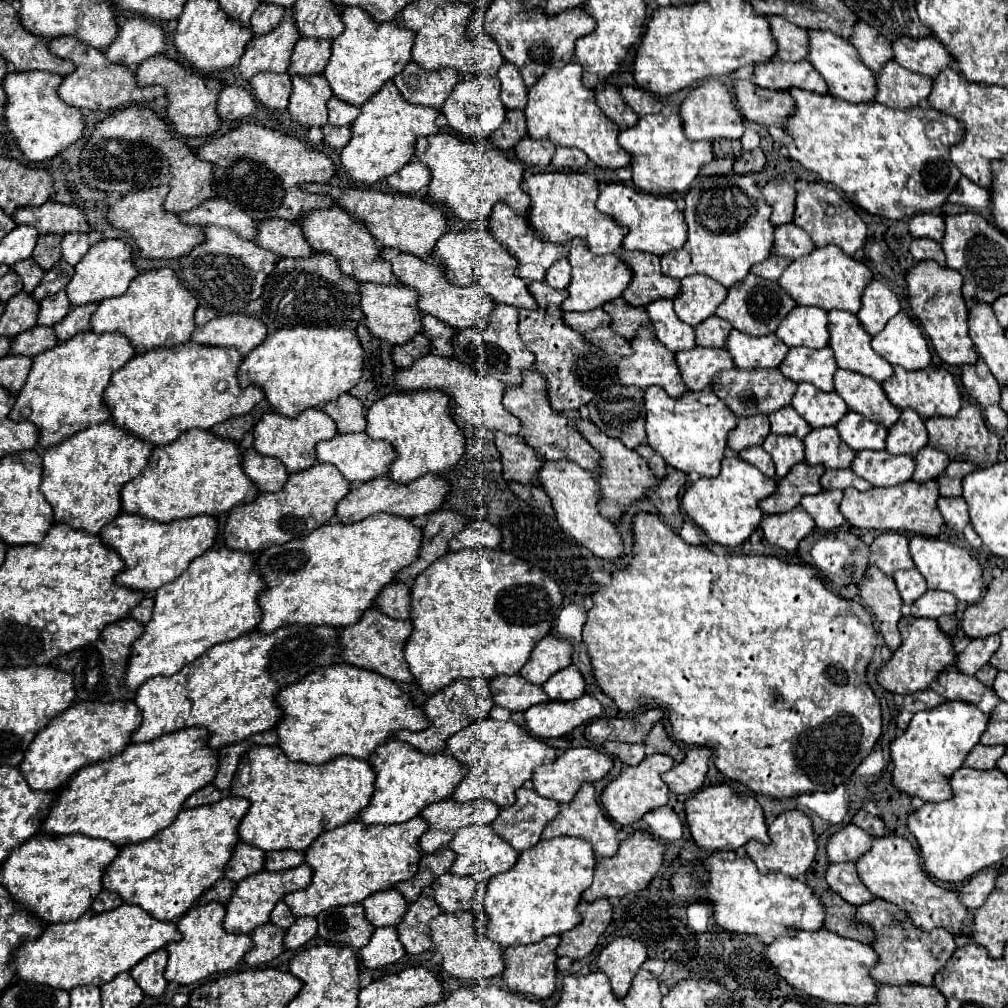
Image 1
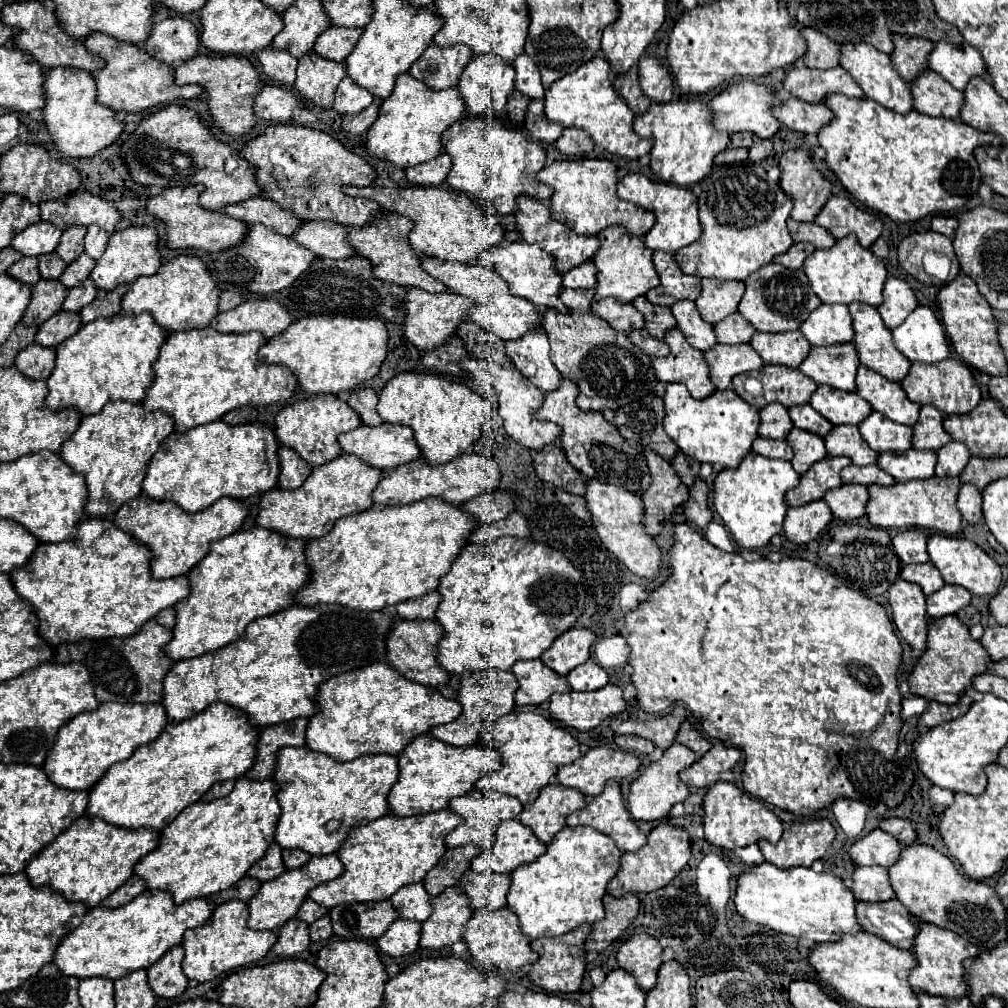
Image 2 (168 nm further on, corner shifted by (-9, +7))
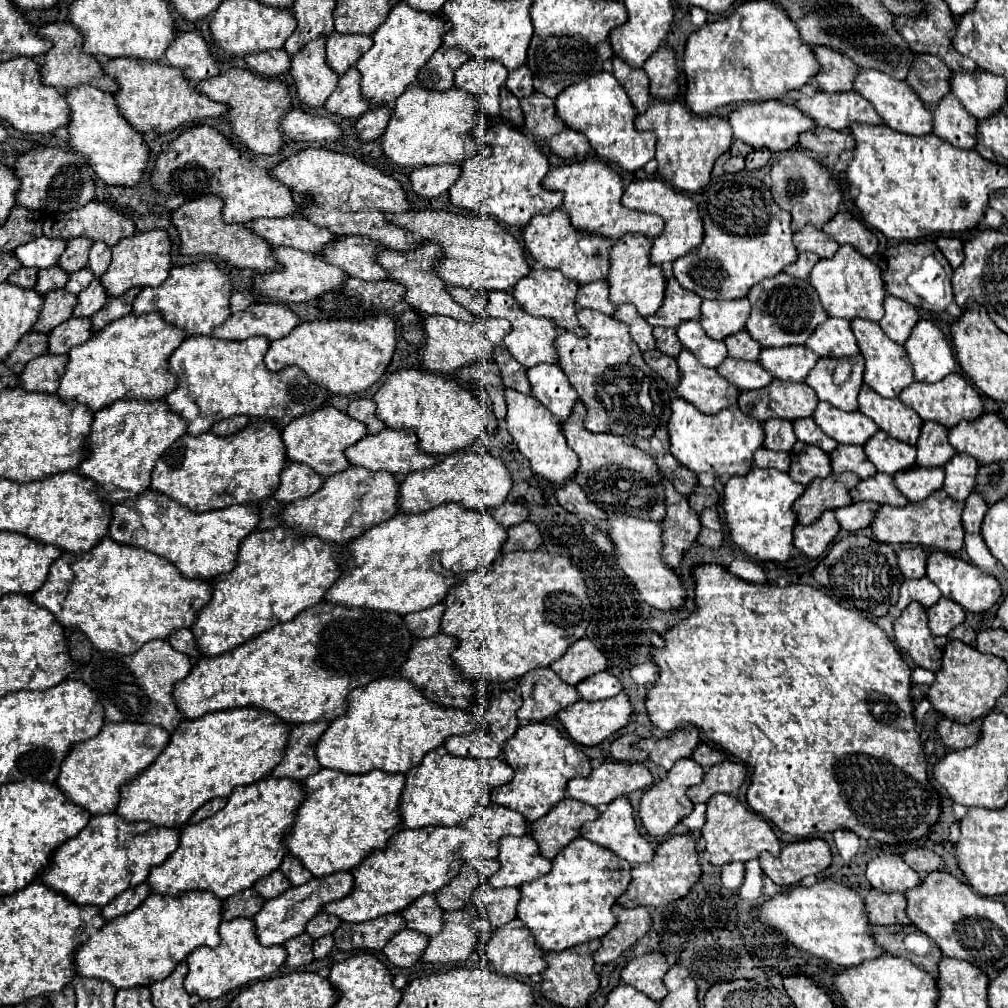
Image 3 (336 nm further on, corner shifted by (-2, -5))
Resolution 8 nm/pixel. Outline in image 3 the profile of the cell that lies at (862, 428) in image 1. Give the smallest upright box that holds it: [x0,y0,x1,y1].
[863,432,917,474]

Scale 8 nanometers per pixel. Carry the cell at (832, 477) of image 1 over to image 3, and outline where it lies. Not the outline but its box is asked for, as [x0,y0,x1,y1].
[851,474,909,506]

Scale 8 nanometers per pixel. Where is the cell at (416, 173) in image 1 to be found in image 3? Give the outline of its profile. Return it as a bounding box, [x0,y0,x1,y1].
[411,164,461,198]

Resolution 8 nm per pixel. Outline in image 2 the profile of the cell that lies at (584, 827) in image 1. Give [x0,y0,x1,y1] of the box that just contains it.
[566,780,646,852]

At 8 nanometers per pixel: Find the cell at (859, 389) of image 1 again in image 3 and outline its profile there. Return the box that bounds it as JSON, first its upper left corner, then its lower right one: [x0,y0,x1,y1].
[859,384,923,446]

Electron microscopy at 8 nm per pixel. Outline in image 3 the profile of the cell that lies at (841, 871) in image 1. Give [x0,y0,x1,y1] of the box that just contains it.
[865,888,911,926]

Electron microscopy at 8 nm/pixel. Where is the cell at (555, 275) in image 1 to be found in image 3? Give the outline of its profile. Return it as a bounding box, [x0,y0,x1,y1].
[579,282,617,316]

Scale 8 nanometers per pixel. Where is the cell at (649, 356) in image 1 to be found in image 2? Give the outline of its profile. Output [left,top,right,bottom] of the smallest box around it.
[652,328,716,398]

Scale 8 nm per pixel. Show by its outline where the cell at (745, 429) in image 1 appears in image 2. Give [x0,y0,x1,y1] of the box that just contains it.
[758,404,792,438]

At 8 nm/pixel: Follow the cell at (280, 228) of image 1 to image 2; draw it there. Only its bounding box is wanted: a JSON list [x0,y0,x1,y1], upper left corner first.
[292,220,356,258]

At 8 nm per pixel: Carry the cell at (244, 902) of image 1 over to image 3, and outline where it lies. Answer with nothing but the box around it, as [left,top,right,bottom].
[253,872,355,946]

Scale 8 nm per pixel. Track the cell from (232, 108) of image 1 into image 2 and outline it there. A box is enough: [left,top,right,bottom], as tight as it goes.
[254,84,304,122]

